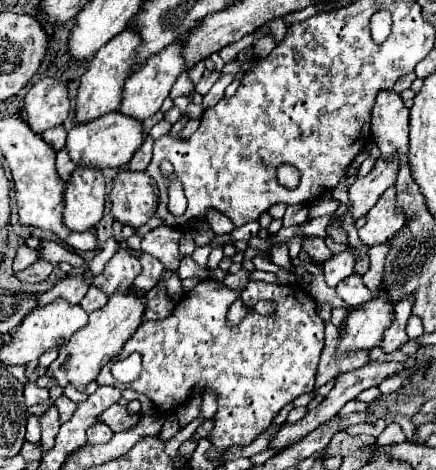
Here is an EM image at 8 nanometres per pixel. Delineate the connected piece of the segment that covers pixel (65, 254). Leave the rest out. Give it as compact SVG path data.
M42 240L40 242L40 250L38 250L40 258L58 264L58 262L70 262L74 268L78 268L78 254L66 246L60 246L58 242L52 240Z

